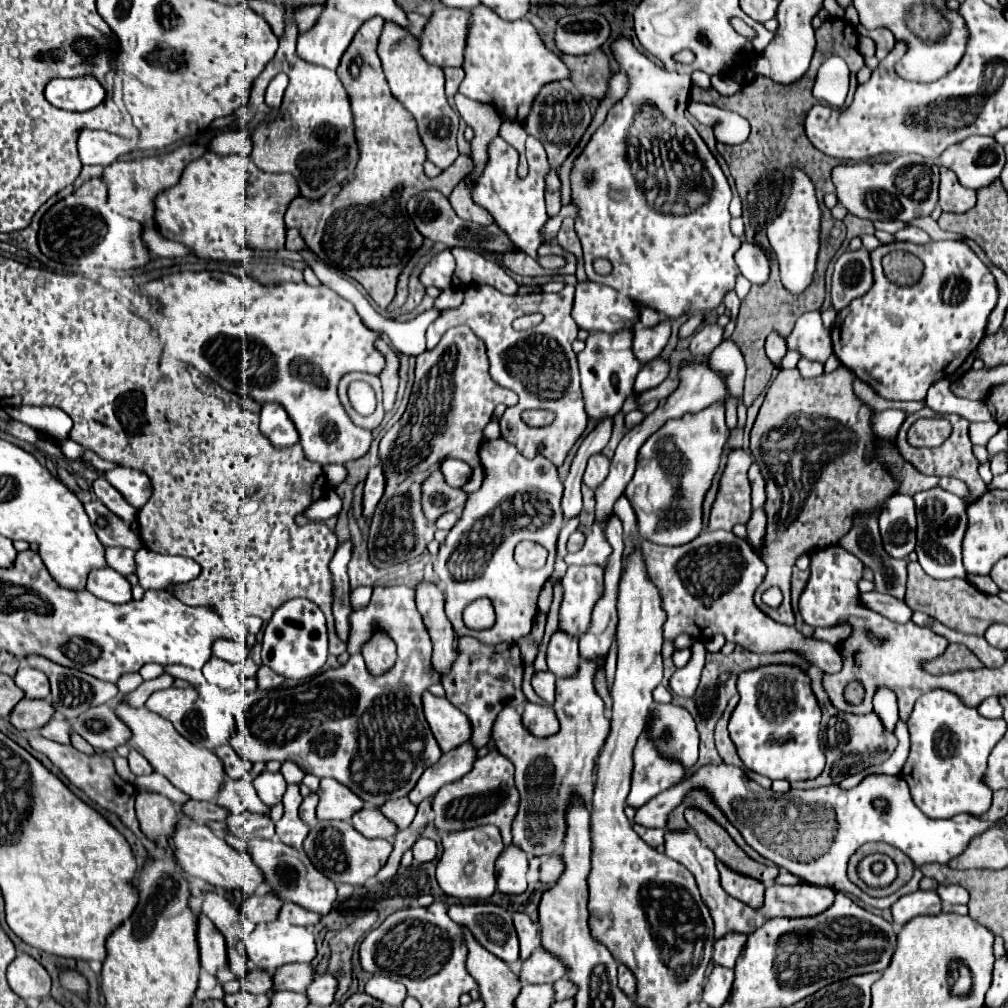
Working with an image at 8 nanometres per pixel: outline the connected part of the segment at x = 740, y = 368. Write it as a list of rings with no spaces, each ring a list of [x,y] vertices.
[[[724,339],[710,355],[710,367],[726,377],[726,387],[730,391],[730,395],[740,397],[740,405],[738,405],[737,426],[743,428],[746,423],[746,411],[742,405],[742,385],[744,385],[744,375],[746,375],[746,365],[742,359],[740,349],[736,347],[736,343],[732,339]]]

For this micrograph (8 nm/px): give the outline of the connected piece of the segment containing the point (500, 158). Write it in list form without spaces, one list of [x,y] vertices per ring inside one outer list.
[[[532,136],[526,140],[526,157],[530,173],[526,179],[518,179],[518,151],[502,139],[492,139],[488,145],[488,163],[472,183],[472,199],[494,217],[496,225],[508,235],[514,249],[536,257],[536,249],[542,245],[540,227],[548,221],[544,209],[544,175],[548,171],[548,159],[540,141]]]

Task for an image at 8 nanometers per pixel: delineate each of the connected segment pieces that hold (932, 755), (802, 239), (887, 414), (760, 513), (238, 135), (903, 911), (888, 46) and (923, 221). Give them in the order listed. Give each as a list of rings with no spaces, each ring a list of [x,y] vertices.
[[[932,691],[922,695],[908,721],[908,731],[910,731],[910,755],[908,761],[902,769],[902,777],[910,787],[912,799],[922,813],[926,813],[932,819],[948,819],[952,815],[960,813],[970,813],[970,815],[982,815],[990,809],[992,803],[992,791],[982,783],[982,775],[986,769],[986,761],[994,745],[1004,737],[1006,733],[1006,723],[1004,719],[986,719],[980,717],[976,709],[964,707],[958,697],[950,691]]]
[[[796,171],[792,193],[784,205],[784,211],[768,225],[768,239],[778,257],[782,283],[784,283],[784,287],[788,287],[788,291],[802,293],[810,285],[812,273],[814,273],[814,261],[817,261],[820,248],[819,236],[820,207],[816,201],[814,185],[808,181],[808,177],[804,173]]]
[[[882,411],[882,413],[874,413],[870,417],[870,427],[874,431],[874,435],[884,437],[884,439],[892,439],[897,435],[902,421],[904,421],[906,413],[904,411]]]
[[[754,509],[750,521],[746,523],[748,527],[748,539],[754,547],[760,547],[762,537],[764,537],[764,525],[766,525],[766,513],[764,509]]]
[[[232,131],[232,133],[222,133],[212,139],[210,147],[220,153],[220,155],[230,155],[238,153],[242,157],[250,157],[252,153],[252,141],[250,141],[250,131]]]
[[[914,891],[900,897],[892,907],[892,919],[896,927],[906,925],[912,917],[918,915],[938,915],[942,901],[936,897],[936,891]]]
[[[878,27],[878,29],[872,29],[872,31],[864,31],[864,28],[857,28],[856,31],[860,37],[872,37],[874,39],[876,57],[878,59],[884,59],[892,51],[892,47],[896,43],[894,35],[886,27]]]
[[[920,217],[920,219],[914,219],[914,221],[908,223],[908,225],[914,225],[914,227],[924,229],[932,239],[960,239],[960,235],[956,235],[956,233],[942,231],[942,229],[938,227],[938,223],[936,223],[932,217]]]

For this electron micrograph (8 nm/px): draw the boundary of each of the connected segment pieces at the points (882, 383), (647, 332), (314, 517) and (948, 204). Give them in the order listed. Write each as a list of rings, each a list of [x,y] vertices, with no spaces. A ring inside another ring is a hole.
[[[932,241],[926,245],[888,243],[870,251],[874,285],[872,289],[842,309],[832,325],[832,345],[836,357],[860,381],[868,383],[880,397],[890,401],[922,401],[926,391],[938,379],[950,377],[960,369],[966,357],[976,349],[986,333],[988,315],[996,305],[998,289],[988,267],[962,241]],[[894,249],[908,249],[924,261],[922,281],[912,287],[898,287],[882,273],[882,257]]]
[[[662,319],[654,327],[636,329],[634,333],[634,355],[640,359],[640,363],[648,363],[654,357],[660,355],[660,351],[666,347],[670,337],[670,319]]]
[[[330,491],[330,493],[326,493],[322,499],[314,501],[314,503],[302,513],[302,517],[306,517],[308,521],[318,521],[318,515],[338,515],[338,513],[340,513],[340,507],[342,507],[340,497],[338,497],[334,491]]]
[[[940,169],[940,199],[938,205],[942,211],[966,213],[974,207],[974,189],[962,187],[958,177],[950,169]]]

